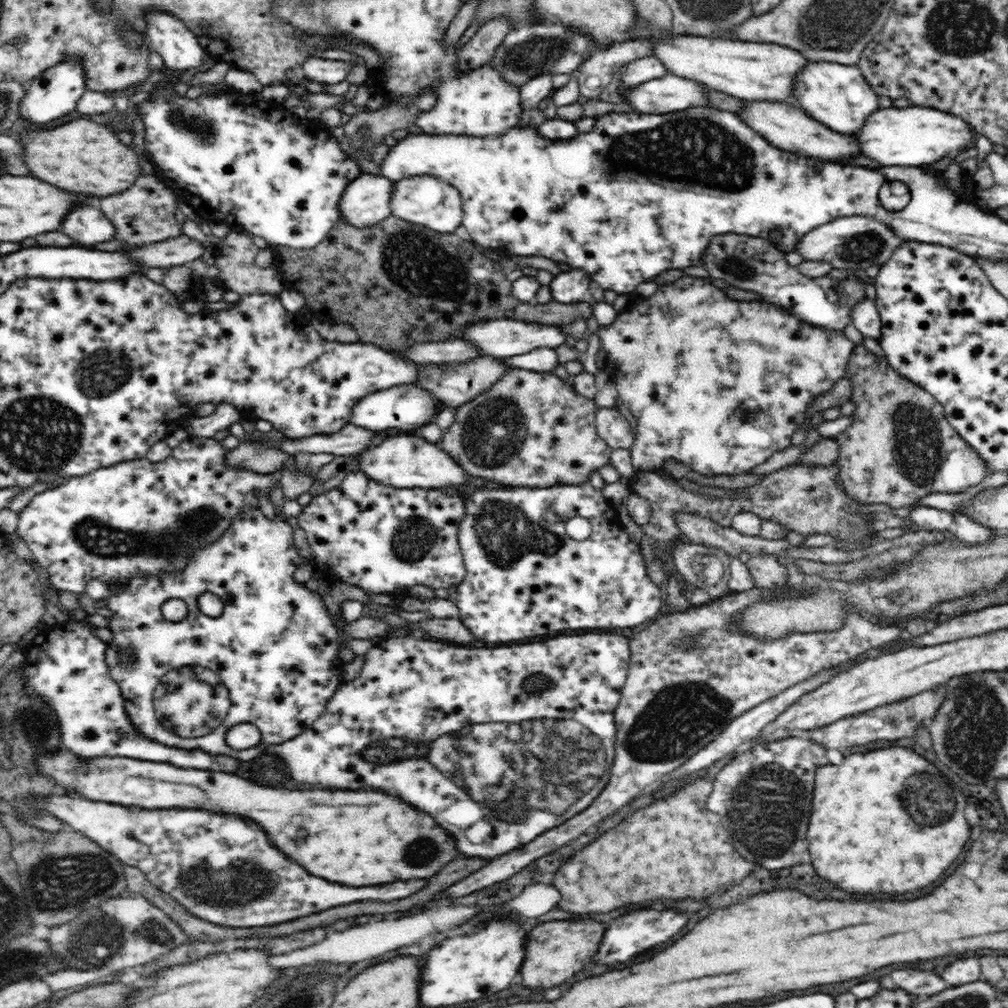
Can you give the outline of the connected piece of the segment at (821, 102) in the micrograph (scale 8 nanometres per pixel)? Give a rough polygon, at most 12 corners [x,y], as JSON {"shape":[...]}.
{"shape":[[820,61],[798,107],[827,128],[860,132],[880,109],[857,65]]}

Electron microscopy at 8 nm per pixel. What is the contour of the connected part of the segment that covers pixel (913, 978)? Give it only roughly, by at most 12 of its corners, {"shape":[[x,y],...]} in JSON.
{"shape":[[910,968],[894,970],[892,978],[920,999],[950,987],[940,976]]}

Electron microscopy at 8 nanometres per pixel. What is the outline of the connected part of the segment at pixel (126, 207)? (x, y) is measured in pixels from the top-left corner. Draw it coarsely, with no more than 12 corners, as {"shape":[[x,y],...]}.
{"shape":[[155,173],[100,200],[131,250],[180,235],[177,200]]}

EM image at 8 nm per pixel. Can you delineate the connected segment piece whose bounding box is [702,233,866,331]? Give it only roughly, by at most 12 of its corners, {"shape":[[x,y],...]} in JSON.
{"shape":[[768,239],[710,240],[710,278],[842,331],[866,298],[850,278],[806,277]]}

